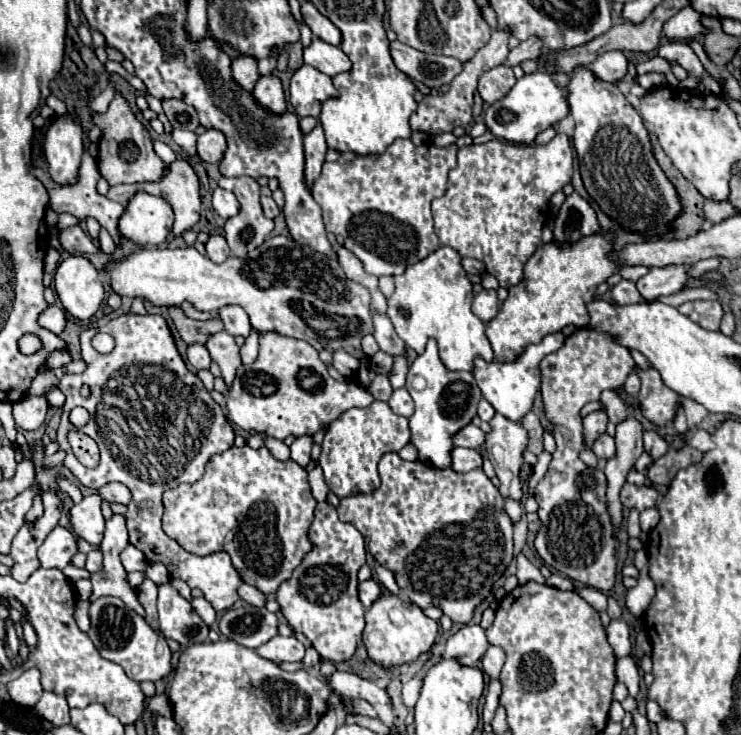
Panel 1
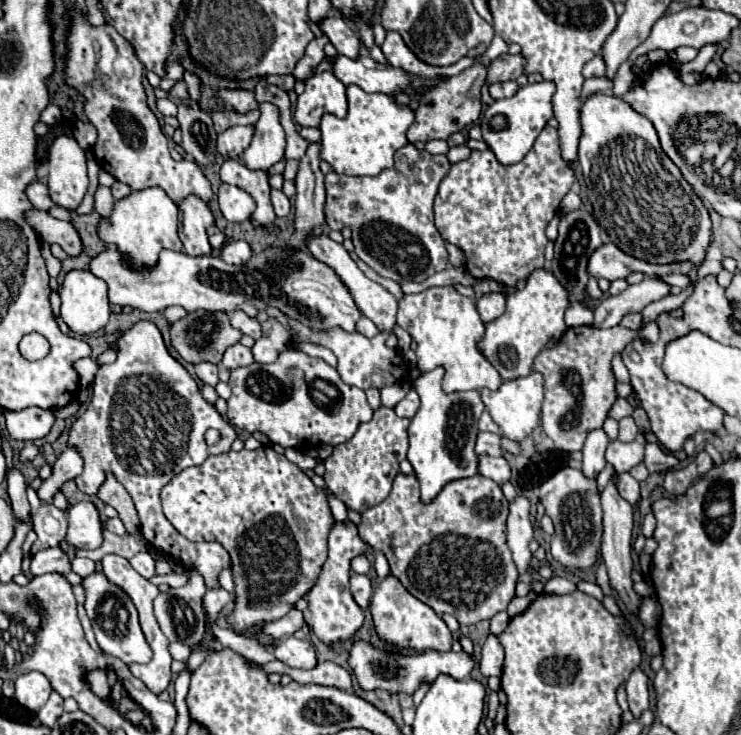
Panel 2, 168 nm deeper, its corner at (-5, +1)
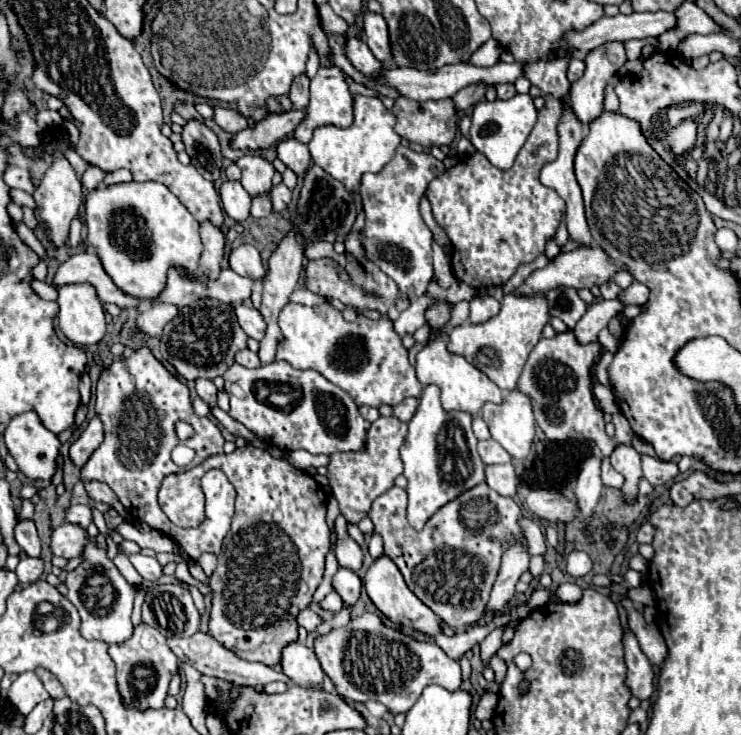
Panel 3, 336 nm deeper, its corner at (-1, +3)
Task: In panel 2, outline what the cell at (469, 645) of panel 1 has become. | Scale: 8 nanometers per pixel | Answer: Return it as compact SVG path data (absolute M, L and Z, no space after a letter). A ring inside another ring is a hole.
M354 641L348 651L348 665L350 665L352 675L356 677L358 685L364 691L382 689L390 695L394 695L394 693L414 695L414 691L422 683L434 683L438 675L450 675L456 681L468 679L472 667L474 667L474 659L464 651L460 651L460 653L422 651L422 653L414 653L414 655L404 655L400 651L394 653L394 651L386 651L386 649L376 649L372 643L366 643L366 641Z

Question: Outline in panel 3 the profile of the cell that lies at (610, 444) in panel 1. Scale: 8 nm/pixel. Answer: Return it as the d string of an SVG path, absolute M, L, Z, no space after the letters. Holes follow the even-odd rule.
M618 445L612 455L610 455L610 463L616 471L620 471L626 479L622 491L626 501L634 503L636 495L638 495L638 479L642 477L642 469L640 469L640 453L632 447L632 445Z

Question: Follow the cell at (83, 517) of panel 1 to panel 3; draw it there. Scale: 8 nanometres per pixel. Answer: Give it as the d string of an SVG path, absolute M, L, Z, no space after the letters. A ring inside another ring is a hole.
M62 523L52 531L50 547L54 555L72 559L72 557L78 557L86 545L88 545L88 533L80 525Z

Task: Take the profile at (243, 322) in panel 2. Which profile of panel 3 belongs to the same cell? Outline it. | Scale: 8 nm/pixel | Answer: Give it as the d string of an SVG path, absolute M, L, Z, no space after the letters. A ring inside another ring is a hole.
M236 305L234 307L236 319L240 323L240 327L244 329L244 333L256 341L260 341L266 333L266 323L262 319L262 315L256 309L248 309L246 305Z

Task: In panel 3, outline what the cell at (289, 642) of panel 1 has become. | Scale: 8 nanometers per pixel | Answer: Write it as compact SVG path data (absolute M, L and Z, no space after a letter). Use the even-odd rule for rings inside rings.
M292 641L282 649L282 671L300 687L316 687L324 677L316 653L298 641Z

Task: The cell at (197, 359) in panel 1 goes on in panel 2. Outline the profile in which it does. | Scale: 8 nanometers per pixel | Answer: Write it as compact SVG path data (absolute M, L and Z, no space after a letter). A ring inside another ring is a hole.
M198 363L196 365L196 375L206 385L216 387L216 383L218 383L218 367L214 363Z

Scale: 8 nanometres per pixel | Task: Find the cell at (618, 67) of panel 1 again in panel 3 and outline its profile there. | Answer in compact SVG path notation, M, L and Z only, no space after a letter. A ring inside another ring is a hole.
M572 59L572 63L568 65L568 79L570 79L570 83L578 81L584 75L584 69L586 69L586 65L584 65L582 59Z

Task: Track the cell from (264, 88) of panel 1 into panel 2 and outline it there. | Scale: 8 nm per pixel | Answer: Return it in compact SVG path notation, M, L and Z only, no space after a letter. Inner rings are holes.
M274 103L260 105L260 119L256 123L256 133L250 147L242 153L240 161L252 171L268 171L274 163L284 157L286 135L278 121L278 107Z

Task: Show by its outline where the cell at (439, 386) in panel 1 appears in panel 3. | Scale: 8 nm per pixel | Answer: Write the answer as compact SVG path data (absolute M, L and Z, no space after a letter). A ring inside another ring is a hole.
M426 385L400 447L404 475L408 479L408 521L416 531L420 531L444 503L484 481L484 463L478 457L476 443L472 415L466 411L444 411L440 405L440 389L436 385Z

